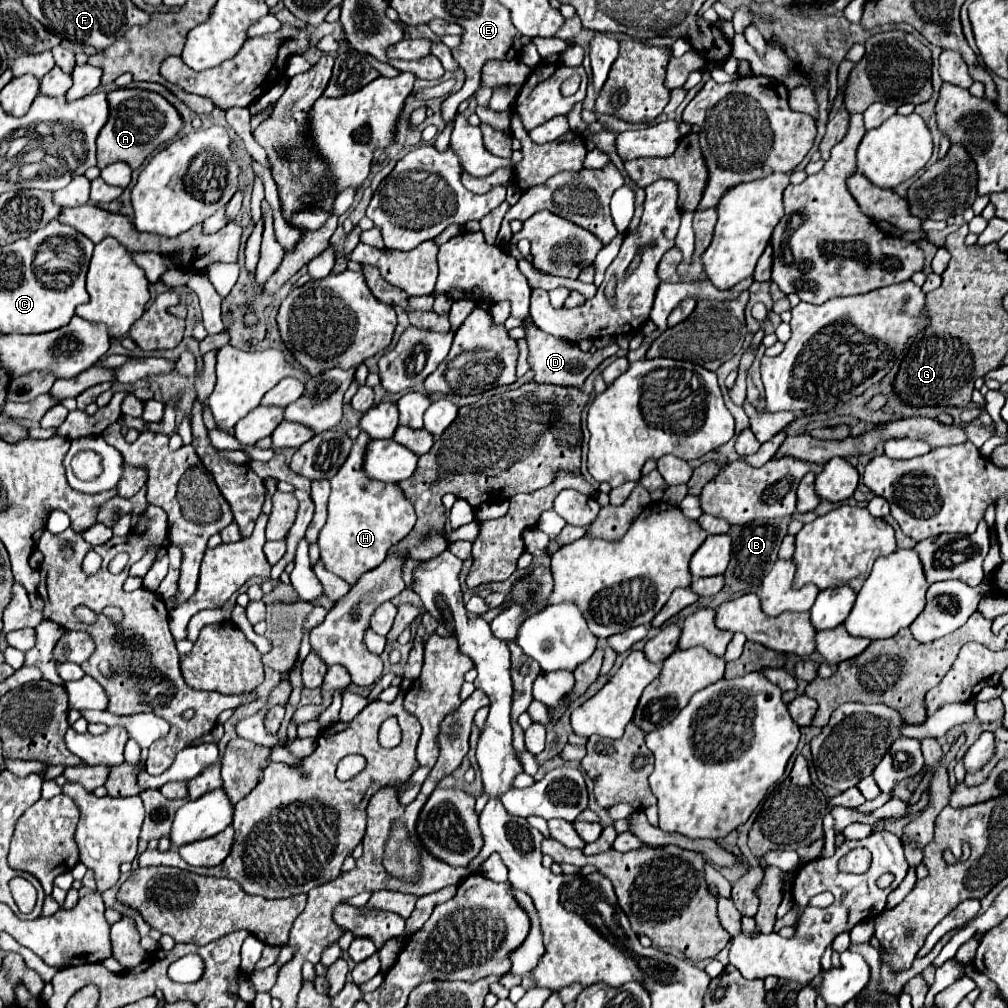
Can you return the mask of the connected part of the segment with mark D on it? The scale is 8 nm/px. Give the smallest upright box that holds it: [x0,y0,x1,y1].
[523,322,619,386]

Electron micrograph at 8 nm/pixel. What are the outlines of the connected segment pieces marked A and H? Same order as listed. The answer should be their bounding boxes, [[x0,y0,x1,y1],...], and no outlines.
[[97,88,185,170],[317,432,415,586]]

